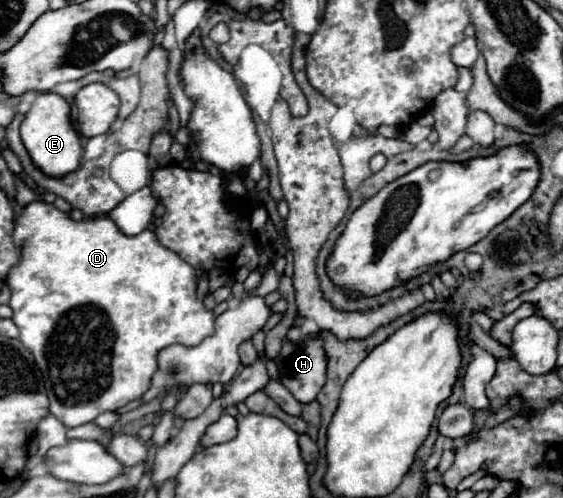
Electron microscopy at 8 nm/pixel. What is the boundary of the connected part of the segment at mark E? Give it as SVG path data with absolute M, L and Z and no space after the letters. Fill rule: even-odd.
M40 93L30 111L26 113L22 125L20 125L20 137L22 143L36 165L46 177L64 177L80 167L82 161L82 145L76 129L70 121L70 105L66 99L62 99L56 93Z

